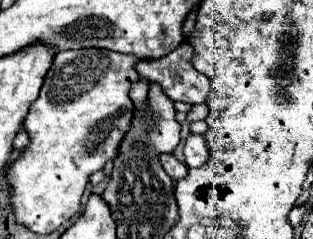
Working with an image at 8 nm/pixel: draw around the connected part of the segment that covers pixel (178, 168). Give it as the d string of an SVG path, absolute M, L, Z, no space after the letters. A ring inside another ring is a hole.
M161 155L159 159L161 159L161 165L163 165L163 169L167 171L167 175L169 175L173 181L179 181L179 179L183 179L183 177L187 175L187 171L189 171L189 167L187 167L185 163L177 161L173 155Z

